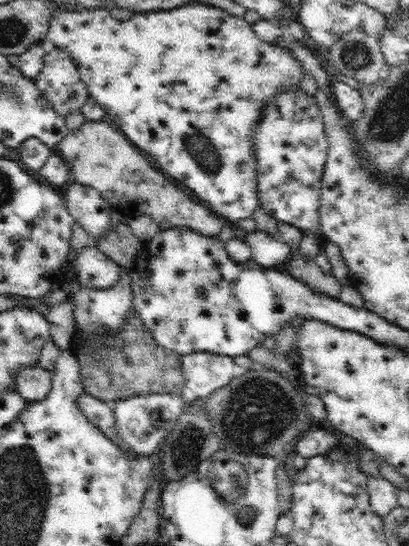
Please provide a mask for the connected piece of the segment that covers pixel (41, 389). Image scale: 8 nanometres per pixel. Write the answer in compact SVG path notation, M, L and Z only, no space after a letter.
M42 367L23 368L16 375L16 390L29 403L47 398L52 388L52 371Z

